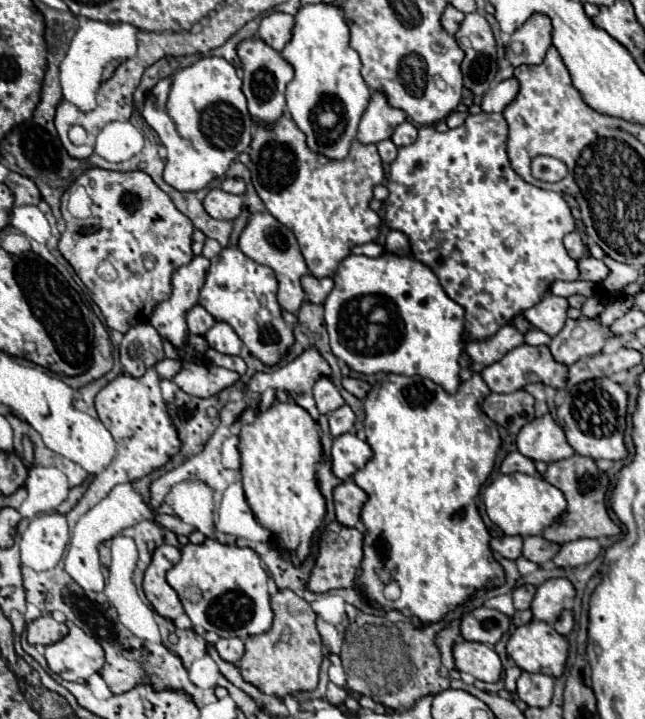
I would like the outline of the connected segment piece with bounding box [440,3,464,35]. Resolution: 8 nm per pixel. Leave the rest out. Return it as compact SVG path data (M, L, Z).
M448 3L448 7L444 9L444 13L442 13L442 17L440 17L440 23L442 23L442 27L444 27L450 35L454 35L454 33L458 31L462 19L464 19L464 13L460 13L458 9L454 9L454 7Z

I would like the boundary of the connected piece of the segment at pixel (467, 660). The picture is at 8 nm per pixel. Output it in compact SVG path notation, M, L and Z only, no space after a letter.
M456 643L454 649L454 663L460 673L470 673L480 681L494 683L502 673L502 665L494 649L484 643Z

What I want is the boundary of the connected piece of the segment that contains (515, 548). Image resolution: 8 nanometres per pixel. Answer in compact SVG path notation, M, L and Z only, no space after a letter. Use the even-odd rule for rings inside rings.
M500 537L492 539L490 547L506 559L518 559L522 555L522 537Z

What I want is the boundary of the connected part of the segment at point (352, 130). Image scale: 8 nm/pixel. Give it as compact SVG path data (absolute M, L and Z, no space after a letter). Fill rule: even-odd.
M330 3L302 5L294 17L292 39L282 49L282 55L294 67L294 79L286 87L288 111L290 111L292 119L296 121L296 125L304 131L304 135L308 139L308 147L330 159L344 159L348 155L352 139L356 137L360 117L370 99L370 89L360 75L360 69L362 69L360 57L350 47L350 31L348 31L344 7L336 5L336 3L334 5L330 5ZM324 95L338 99L344 107L344 117L346 117L344 133L336 141L330 141L330 143L320 141L318 131L314 129L314 121L310 119L312 109Z

